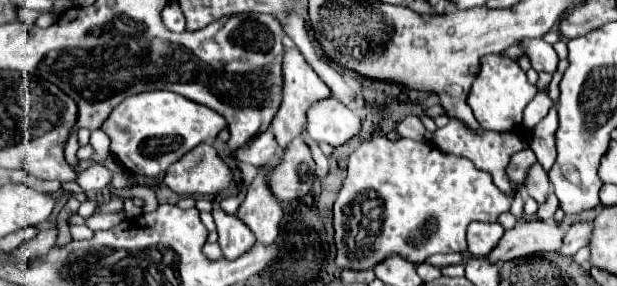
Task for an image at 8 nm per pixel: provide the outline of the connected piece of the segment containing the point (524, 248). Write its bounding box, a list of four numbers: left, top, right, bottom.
[486,221,564,265]

